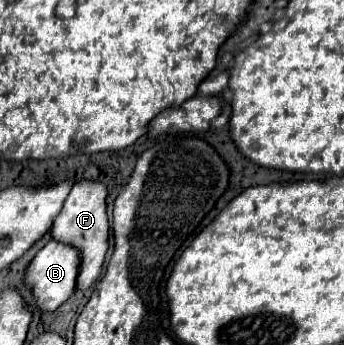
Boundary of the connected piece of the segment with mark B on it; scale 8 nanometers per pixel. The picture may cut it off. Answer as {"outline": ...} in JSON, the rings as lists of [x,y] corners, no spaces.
{"outline":[[[54,239],[48,241],[32,259],[28,271],[26,271],[26,283],[32,289],[32,295],[36,299],[36,305],[44,311],[54,311],[62,303],[68,301],[68,297],[76,289],[76,267],[80,267],[80,255],[72,251],[72,247],[64,247],[64,243],[56,243]]]}

